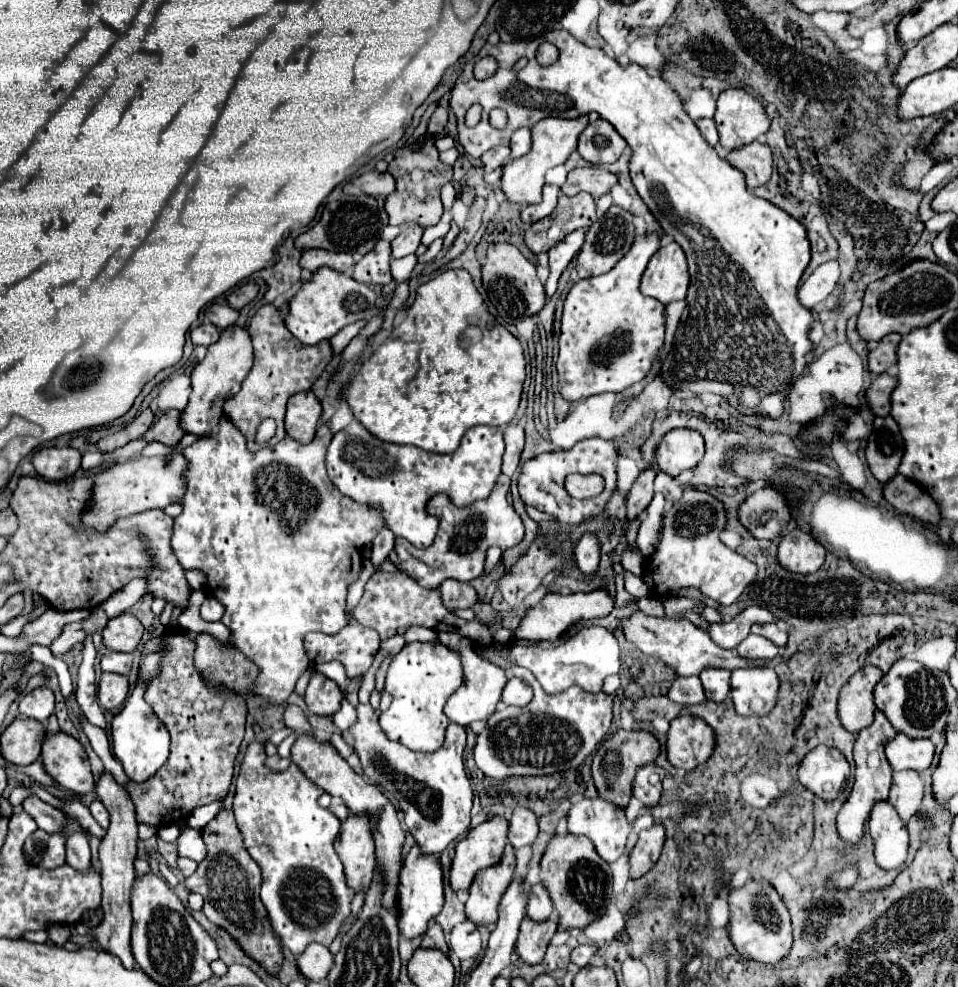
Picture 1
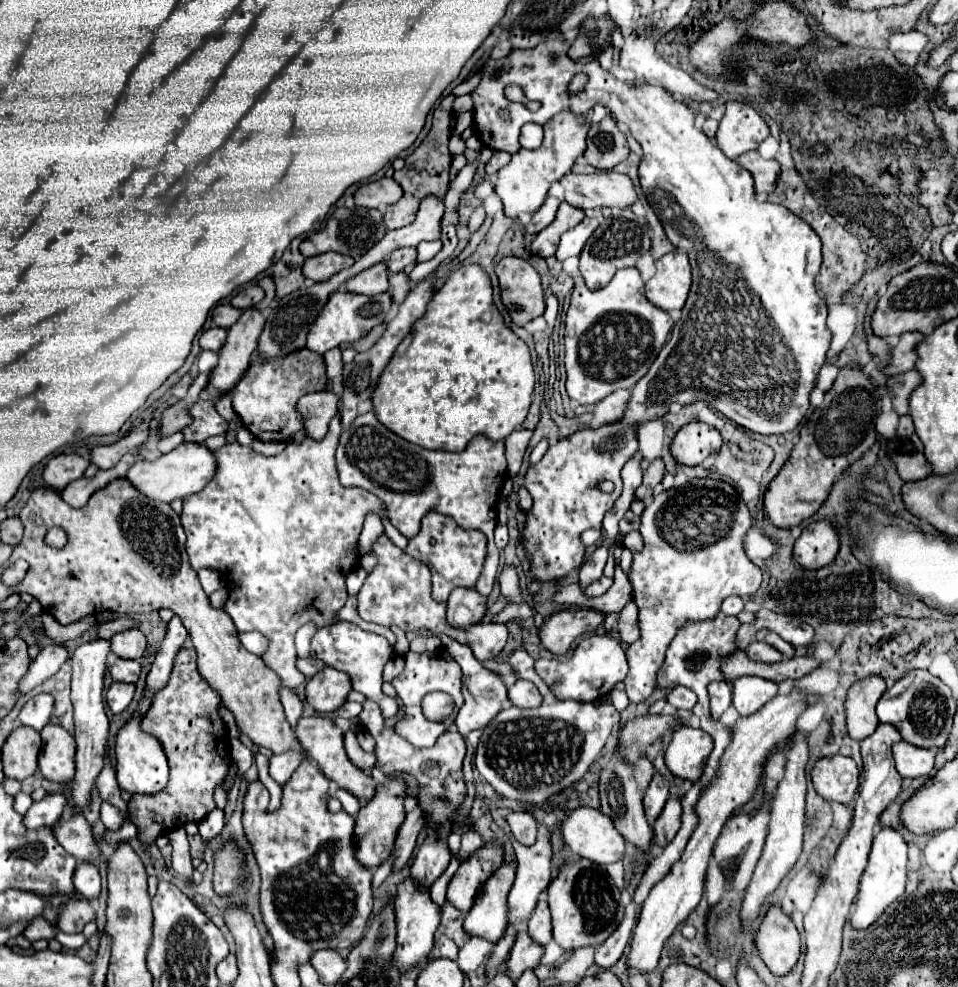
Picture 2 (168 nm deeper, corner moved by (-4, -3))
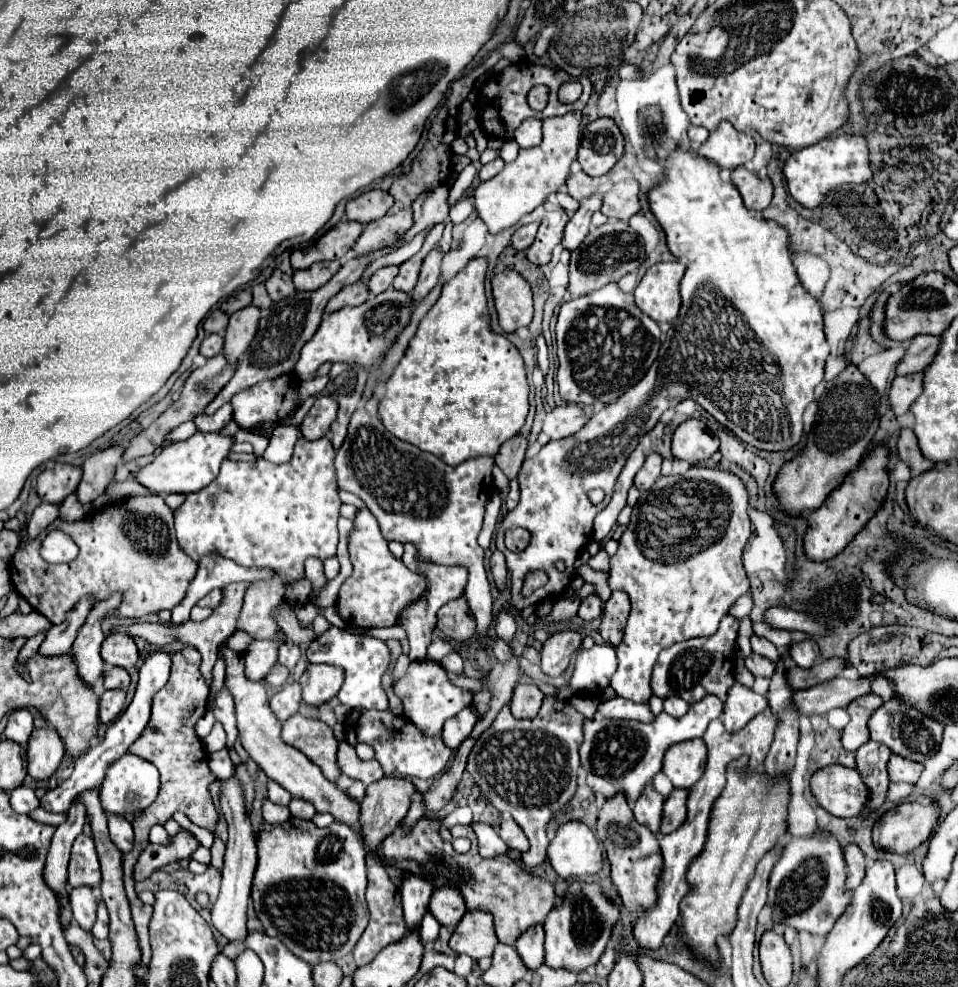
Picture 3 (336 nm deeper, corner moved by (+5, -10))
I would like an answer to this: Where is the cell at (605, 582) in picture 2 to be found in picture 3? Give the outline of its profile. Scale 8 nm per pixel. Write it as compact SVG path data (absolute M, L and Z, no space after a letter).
M592 593L590 597L586 597L582 603L580 603L580 609L578 609L578 617L584 619L584 621L594 621L596 617L602 615L602 601Z

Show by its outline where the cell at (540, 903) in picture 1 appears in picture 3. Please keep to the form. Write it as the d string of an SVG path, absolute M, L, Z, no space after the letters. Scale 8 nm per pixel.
M542 925L530 927L522 937L518 937L514 947L530 971L536 971L540 965L544 965L544 929Z

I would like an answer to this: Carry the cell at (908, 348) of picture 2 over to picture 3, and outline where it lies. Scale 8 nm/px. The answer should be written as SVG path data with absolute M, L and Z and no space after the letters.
M918 335L906 341L906 355L898 363L896 373L910 375L910 373L924 371L930 365L934 353L938 353L940 343L942 343L942 337L934 337L934 335Z

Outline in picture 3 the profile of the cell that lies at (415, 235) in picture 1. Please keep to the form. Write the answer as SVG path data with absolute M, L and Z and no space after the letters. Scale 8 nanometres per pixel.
M392 265L392 267L382 267L378 269L370 281L368 281L368 289L370 289L370 295L378 295L382 291L386 291L388 287L392 287L392 281L394 277L398 275L398 267Z

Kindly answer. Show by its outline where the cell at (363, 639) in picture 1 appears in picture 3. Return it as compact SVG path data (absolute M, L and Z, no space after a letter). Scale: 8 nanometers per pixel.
M330 627L324 635L316 637L308 647L308 661L310 663L328 663L346 669L346 679L342 689L338 691L338 701L348 707L360 709L388 709L388 697L382 689L382 675L390 663L390 649L384 641L374 639L370 635L356 635L342 631L338 627Z

